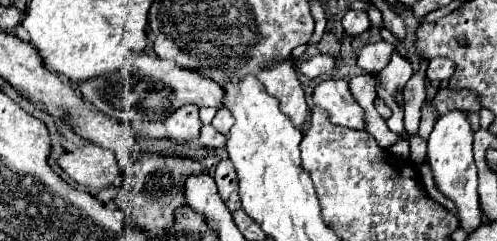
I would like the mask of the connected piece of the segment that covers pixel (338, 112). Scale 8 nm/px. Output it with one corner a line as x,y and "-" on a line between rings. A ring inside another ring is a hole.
345,80
321,82
313,92
313,100
319,108
329,112
333,124
339,124
351,130
365,128
365,112
351,96

